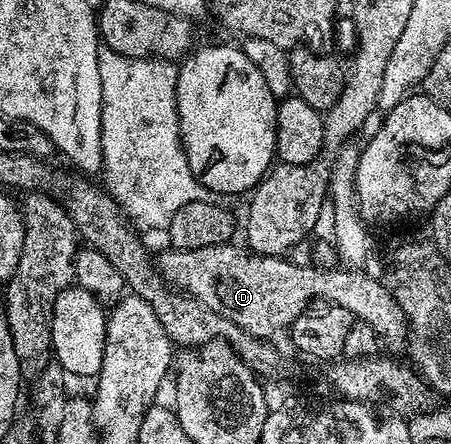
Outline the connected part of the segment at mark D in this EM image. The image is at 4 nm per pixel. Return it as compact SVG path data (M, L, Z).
M244 244L212 245L198 249L174 249L165 247L161 254L156 254L155 264L161 271L163 280L169 282L174 289L183 292L188 297L194 297L199 303L211 307L219 315L231 319L231 323L238 325L256 337L266 339L276 338L276 333L284 334L292 325L293 320L305 312L307 303L311 299L327 299L333 305L351 311L351 315L358 321L365 321L375 331L378 342L389 349L404 350L409 336L409 322L399 303L393 298L392 288L381 281L376 281L371 274L360 268L338 267L335 269L315 269L312 265L297 265L292 259L285 257L268 257L262 253L254 253Z

